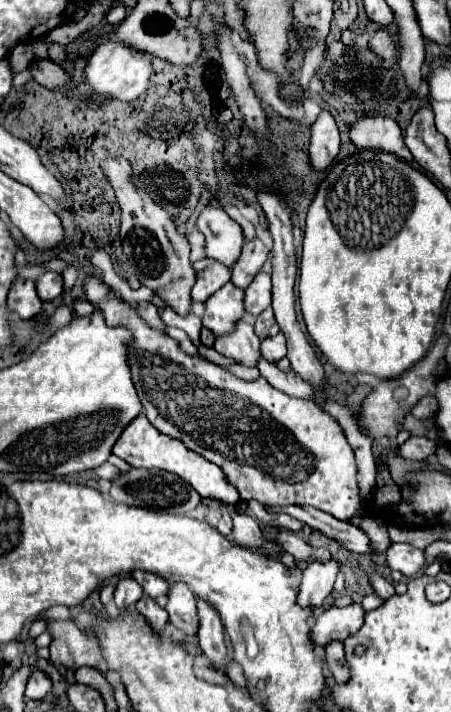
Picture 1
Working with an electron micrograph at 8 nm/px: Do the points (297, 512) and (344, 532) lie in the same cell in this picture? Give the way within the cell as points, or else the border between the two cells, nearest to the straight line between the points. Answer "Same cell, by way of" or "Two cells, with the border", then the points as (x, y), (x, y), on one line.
Same cell, by way of (340, 536)

